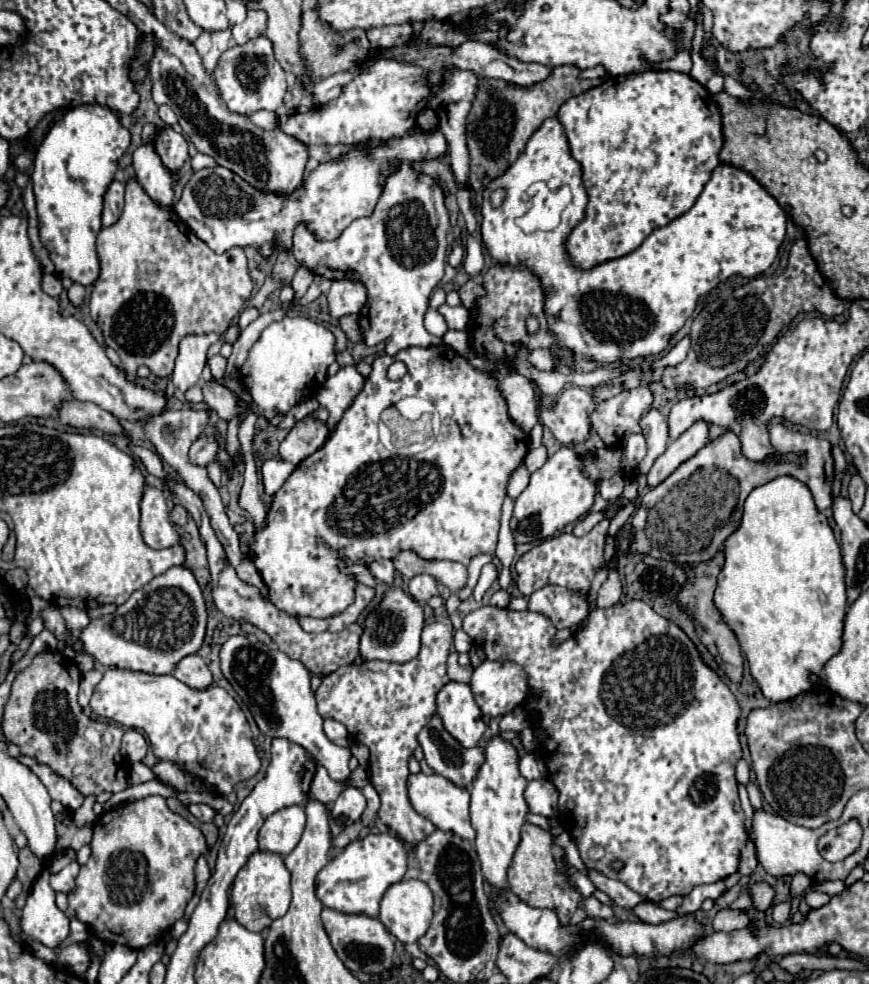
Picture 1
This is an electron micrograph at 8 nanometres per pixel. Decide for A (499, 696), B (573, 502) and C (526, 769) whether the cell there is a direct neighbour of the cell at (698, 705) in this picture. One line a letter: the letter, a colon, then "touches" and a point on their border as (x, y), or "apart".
A: touches (520, 666)
B: apart
C: touches (542, 762)

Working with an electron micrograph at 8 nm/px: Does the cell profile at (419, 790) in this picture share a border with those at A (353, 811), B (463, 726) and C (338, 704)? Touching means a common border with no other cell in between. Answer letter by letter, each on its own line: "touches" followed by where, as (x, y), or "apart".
A: apart
B: apart
C: touches (414, 808)

